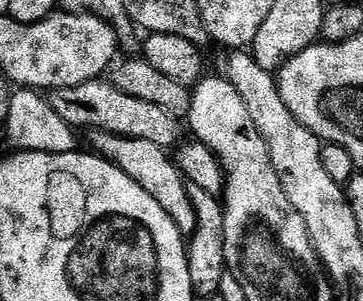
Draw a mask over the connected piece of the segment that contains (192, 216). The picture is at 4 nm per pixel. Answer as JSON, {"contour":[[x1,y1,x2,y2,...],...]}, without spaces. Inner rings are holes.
{"contour":[[91,131,89,137,91,137,90,150,94,154,117,164,126,175,133,177,133,181,137,181,137,185,141,185,141,189,145,189,145,193,149,193,149,197,153,197,153,201,157,201,157,205,161,205,165,213,173,217,173,225,177,225,182,235,194,236,199,230,199,222,197,209,191,200,191,187,184,179,178,162,172,156,171,159,167,156,170,155,168,148,153,145,153,141,127,139,124,135,114,135,108,131]]}

